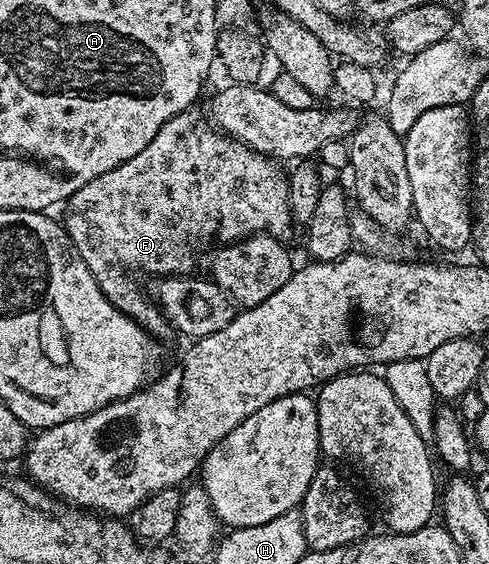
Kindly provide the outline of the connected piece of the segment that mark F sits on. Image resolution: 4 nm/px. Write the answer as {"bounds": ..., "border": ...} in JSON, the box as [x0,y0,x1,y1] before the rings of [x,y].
{"bounds":[62,109,294,337],"border":[[[189,109],[178,113],[174,117],[170,117],[170,121],[166,121],[166,125],[162,125],[162,129],[158,129],[158,133],[154,133],[154,141],[150,141],[150,145],[146,145],[146,149],[142,149],[142,153],[134,153],[134,157],[130,157],[130,161],[126,161],[122,165],[110,169],[110,173],[102,173],[102,177],[94,177],[94,181],[82,185],[82,189],[78,189],[78,193],[74,193],[66,200],[68,212],[65,213],[64,219],[62,218],[62,226],[68,232],[72,244],[78,249],[82,261],[86,261],[90,273],[94,273],[94,277],[98,281],[102,293],[123,315],[130,316],[139,327],[144,328],[153,337],[161,337],[160,335],[164,335],[167,331],[170,331],[170,324],[165,319],[164,312],[160,310],[159,306],[149,296],[148,300],[136,288],[136,283],[128,276],[128,271],[145,271],[148,275],[156,275],[155,277],[192,275],[196,267],[196,251],[202,250],[207,243],[213,242],[212,244],[215,244],[219,241],[221,244],[225,244],[247,239],[249,235],[259,235],[261,233],[272,235],[275,239],[283,240],[285,238],[284,235],[288,235],[294,230],[290,205],[288,204],[289,176],[286,174],[286,171],[280,168],[283,166],[268,155],[258,153],[254,149],[247,147],[244,143],[238,142],[237,139],[231,139],[224,132],[217,131],[215,127],[209,125],[207,122],[204,123],[200,123],[200,115],[196,112],[196,109]]]}

